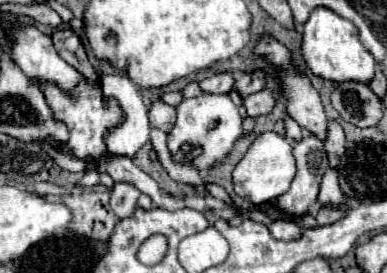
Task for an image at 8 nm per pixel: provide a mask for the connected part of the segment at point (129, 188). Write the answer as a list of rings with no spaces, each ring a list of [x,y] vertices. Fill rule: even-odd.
[[[115,183],[111,189],[111,209],[119,219],[127,219],[137,209],[139,191],[129,183]]]

